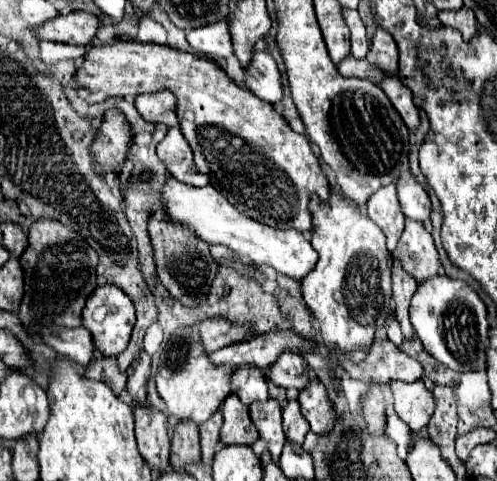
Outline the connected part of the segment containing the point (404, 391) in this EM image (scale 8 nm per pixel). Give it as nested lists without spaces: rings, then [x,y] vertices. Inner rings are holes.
[[[394,381],[390,383],[390,387],[394,393],[394,411],[398,413],[398,417],[408,423],[412,431],[420,431],[422,427],[426,427],[434,413],[434,397],[426,389],[424,381]]]

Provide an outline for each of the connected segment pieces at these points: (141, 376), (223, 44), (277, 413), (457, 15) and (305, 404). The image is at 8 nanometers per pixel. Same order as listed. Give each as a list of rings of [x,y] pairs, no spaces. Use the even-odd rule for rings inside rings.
[[[142,353],[142,357],[134,361],[134,365],[130,365],[130,371],[126,373],[128,373],[126,389],[130,391],[132,399],[138,403],[146,403],[146,381],[150,377],[150,355]]]
[[[218,21],[218,25],[204,25],[202,29],[192,29],[186,33],[186,37],[196,53],[210,59],[226,59],[234,53],[226,21]]]
[[[274,399],[256,401],[254,405],[250,405],[250,417],[260,431],[260,437],[268,443],[268,451],[272,459],[278,461],[282,447],[286,443],[286,437],[282,431],[282,407]]]
[[[466,7],[456,9],[456,11],[440,11],[440,13],[438,13],[438,19],[442,21],[442,25],[456,27],[466,41],[470,41],[470,39],[476,35],[476,31],[478,31],[476,17],[474,17],[474,13],[470,13],[470,9],[466,9]]]
[[[312,379],[310,385],[304,391],[300,391],[298,401],[302,405],[302,415],[310,423],[312,433],[326,435],[334,429],[336,411],[334,411],[332,401],[326,395],[324,385],[318,379]]]

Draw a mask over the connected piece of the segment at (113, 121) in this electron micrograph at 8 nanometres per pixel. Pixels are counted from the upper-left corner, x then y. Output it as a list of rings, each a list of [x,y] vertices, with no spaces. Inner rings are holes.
[[[108,109],[102,117],[100,127],[96,129],[96,139],[90,145],[94,173],[104,175],[112,171],[122,175],[122,169],[128,161],[132,133],[130,125],[120,109]]]

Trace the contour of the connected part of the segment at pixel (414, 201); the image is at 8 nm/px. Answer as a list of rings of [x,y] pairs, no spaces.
[[[410,175],[408,179],[398,179],[396,189],[398,189],[398,199],[400,199],[404,215],[428,225],[428,221],[430,221],[430,197],[428,197],[424,185],[418,183],[416,177]]]

